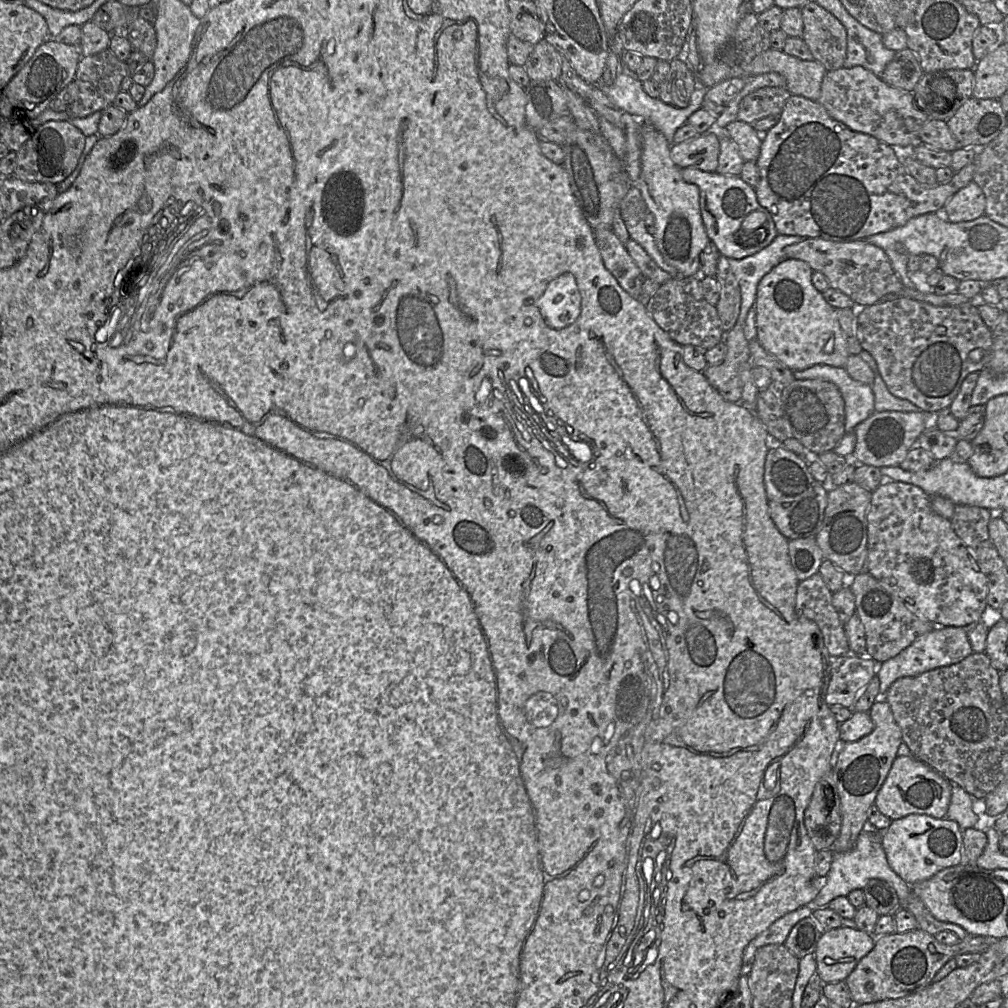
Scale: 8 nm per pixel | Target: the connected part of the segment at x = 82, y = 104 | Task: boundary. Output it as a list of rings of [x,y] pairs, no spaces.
[[[109,48],[97,54],[83,57],[78,64],[74,80],[78,85],[79,94],[65,112],[70,118],[84,118],[112,106],[114,99],[121,91],[121,83],[127,75],[126,62],[119,60]]]

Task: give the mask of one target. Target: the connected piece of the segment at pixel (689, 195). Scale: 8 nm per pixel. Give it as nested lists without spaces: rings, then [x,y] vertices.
[[[642,123],[639,129],[641,137],[641,171],[638,180],[633,183],[645,201],[647,210],[655,219],[654,240],[664,261],[674,267],[681,277],[700,276],[699,256],[709,237],[703,225],[700,213],[699,188],[682,179],[680,169],[670,158],[670,144],[665,136],[652,125]]]

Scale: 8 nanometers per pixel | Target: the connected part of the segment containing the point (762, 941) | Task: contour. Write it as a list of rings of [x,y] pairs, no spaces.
[[[802,906],[797,910],[789,912],[783,917],[779,918],[760,935],[751,940],[744,949],[741,975],[749,975],[754,956],[760,947],[768,944],[784,944],[794,925],[802,919],[811,916],[812,913],[813,911],[810,907]]]

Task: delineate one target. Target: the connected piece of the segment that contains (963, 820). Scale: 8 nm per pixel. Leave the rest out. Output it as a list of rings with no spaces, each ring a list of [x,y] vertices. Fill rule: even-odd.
[[[952,785],[951,798],[946,818],[958,823],[962,830],[976,828],[985,830],[983,822],[972,810],[973,798],[965,790],[957,785]]]

